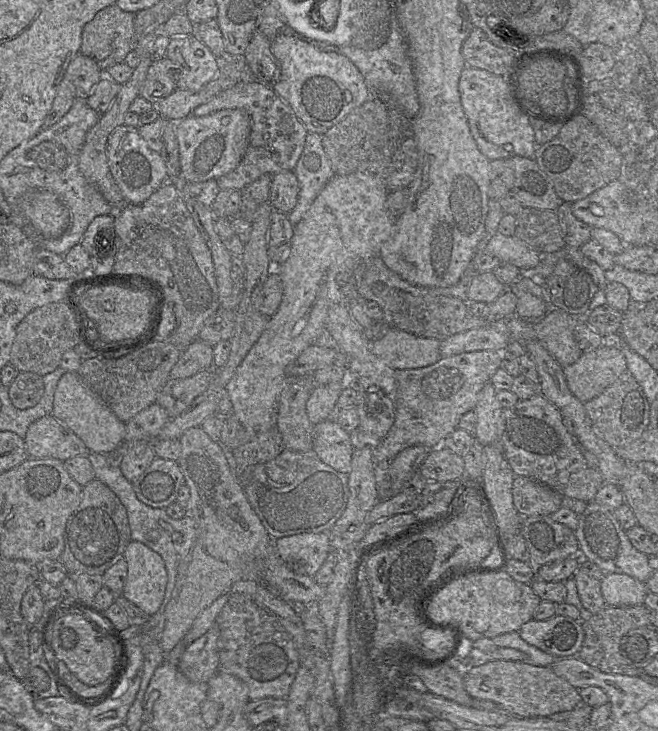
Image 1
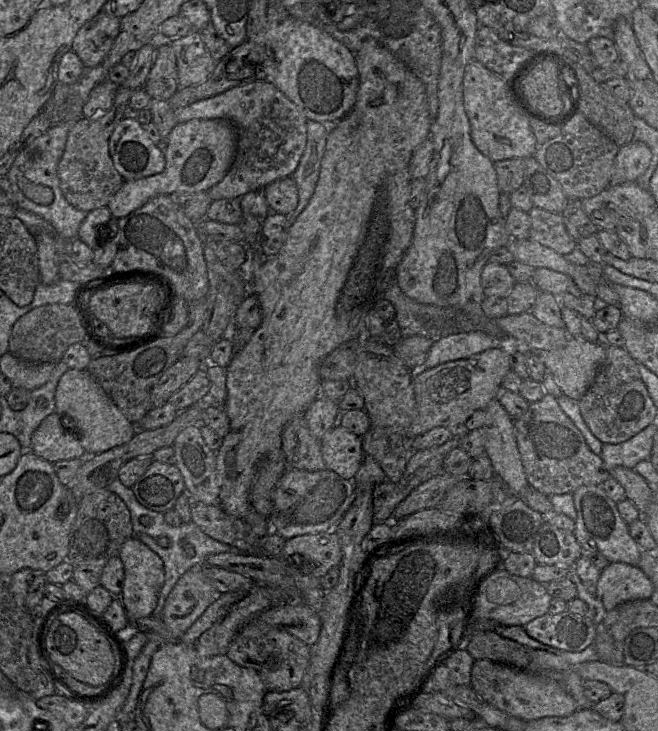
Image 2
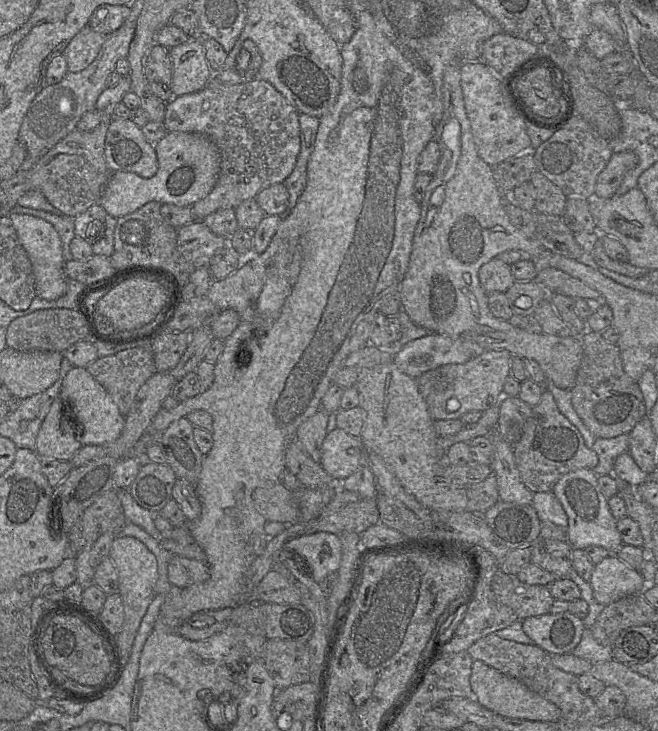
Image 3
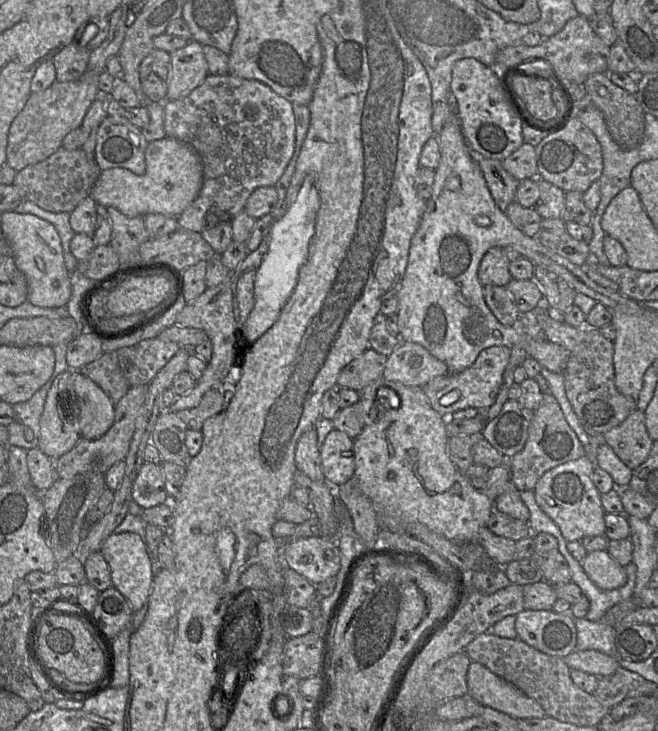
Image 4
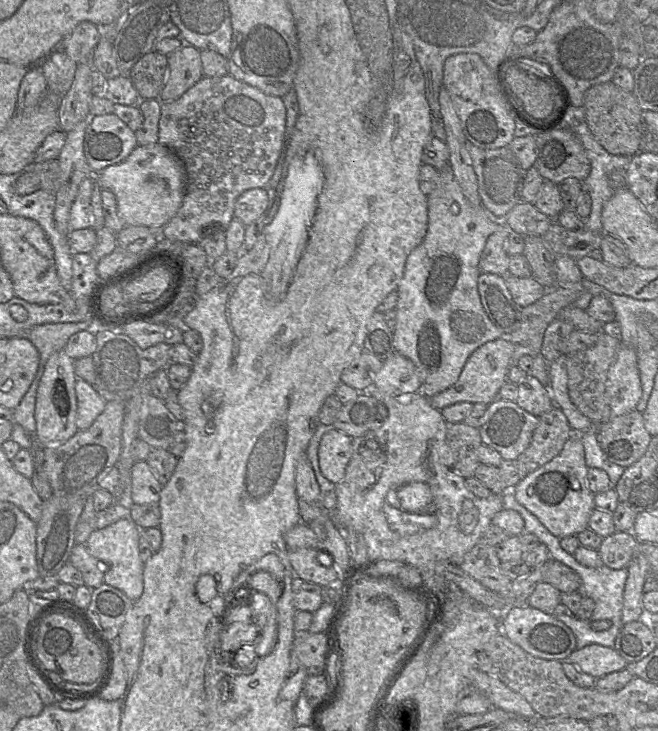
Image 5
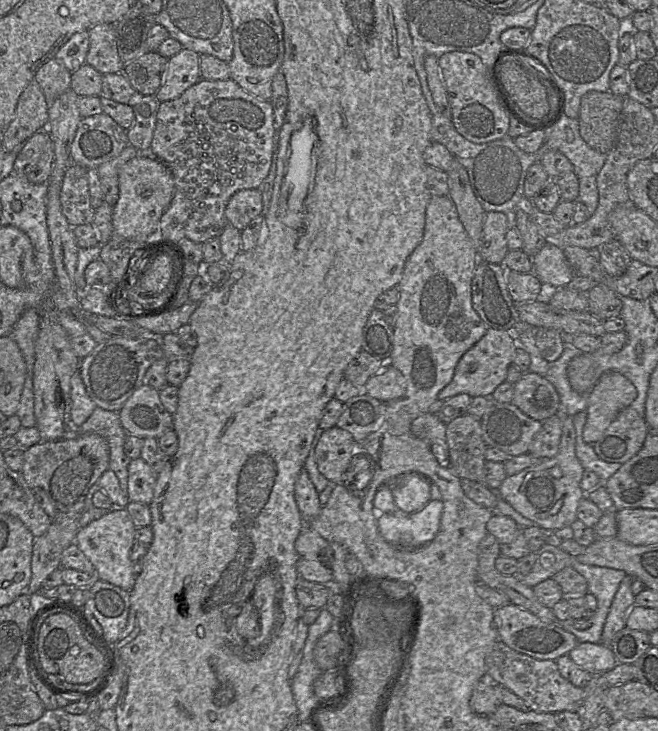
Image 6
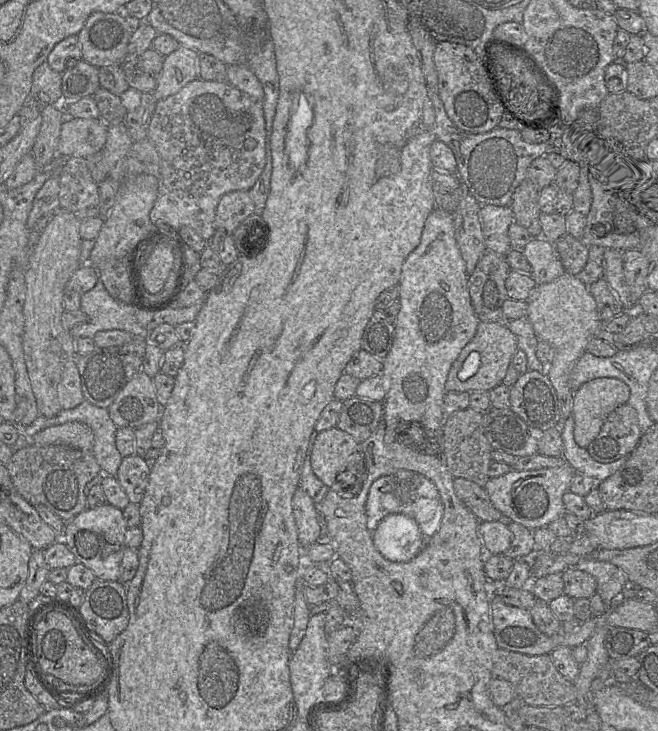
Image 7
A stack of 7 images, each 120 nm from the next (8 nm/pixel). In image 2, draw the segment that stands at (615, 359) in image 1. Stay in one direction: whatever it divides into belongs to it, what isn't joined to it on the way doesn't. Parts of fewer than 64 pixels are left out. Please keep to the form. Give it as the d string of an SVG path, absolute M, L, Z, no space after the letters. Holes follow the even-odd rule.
M571 337L564 346L553 350L531 349L539 357L546 371L551 373L563 395L576 400L583 397L594 381L597 371L606 357L605 345L601 342L588 342L581 338Z

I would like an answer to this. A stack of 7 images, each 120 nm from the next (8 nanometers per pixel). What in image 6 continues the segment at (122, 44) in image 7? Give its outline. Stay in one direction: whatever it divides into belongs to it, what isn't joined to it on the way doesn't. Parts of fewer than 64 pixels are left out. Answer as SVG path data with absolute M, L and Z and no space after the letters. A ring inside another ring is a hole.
M97 24L88 32L90 44L86 64L101 74L123 72L125 64L118 54L115 24Z

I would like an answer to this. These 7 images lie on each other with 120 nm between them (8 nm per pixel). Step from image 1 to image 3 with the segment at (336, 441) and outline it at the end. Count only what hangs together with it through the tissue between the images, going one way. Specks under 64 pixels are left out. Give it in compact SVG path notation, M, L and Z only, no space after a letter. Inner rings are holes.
M336 428L328 433L322 444L320 464L331 477L344 481L364 463L365 450L360 437Z

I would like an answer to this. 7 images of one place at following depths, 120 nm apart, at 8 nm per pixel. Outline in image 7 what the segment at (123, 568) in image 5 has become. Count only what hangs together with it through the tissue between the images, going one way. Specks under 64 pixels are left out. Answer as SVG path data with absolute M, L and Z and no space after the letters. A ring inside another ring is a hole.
M106 503L97 507L87 506L66 523L62 540L74 554L76 561L90 569L100 580L118 581L128 529L121 509Z

